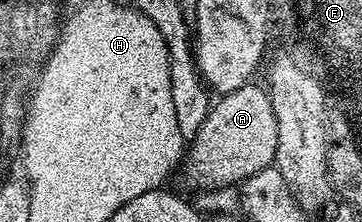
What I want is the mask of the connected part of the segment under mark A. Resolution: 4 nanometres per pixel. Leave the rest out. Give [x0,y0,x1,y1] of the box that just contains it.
[182,85,278,191]

